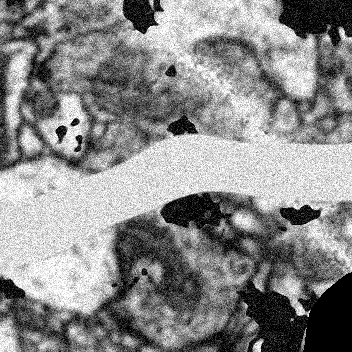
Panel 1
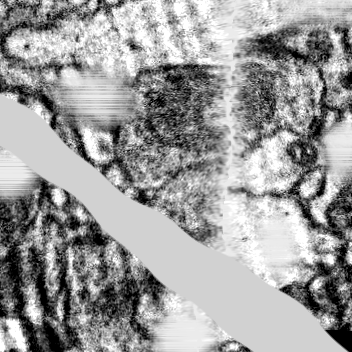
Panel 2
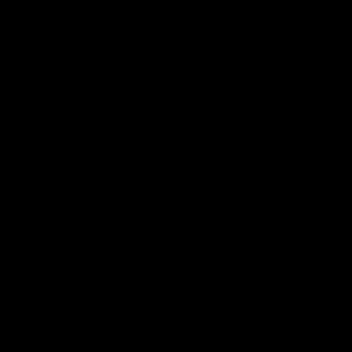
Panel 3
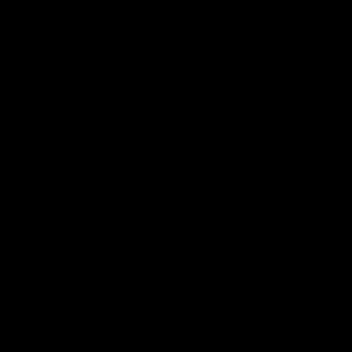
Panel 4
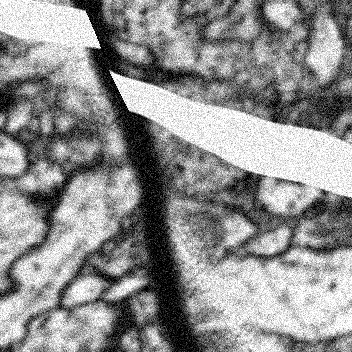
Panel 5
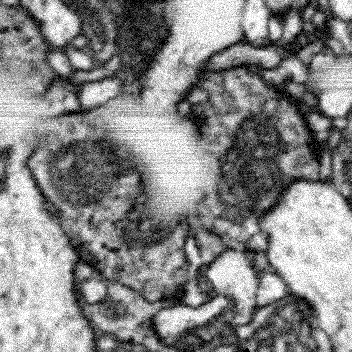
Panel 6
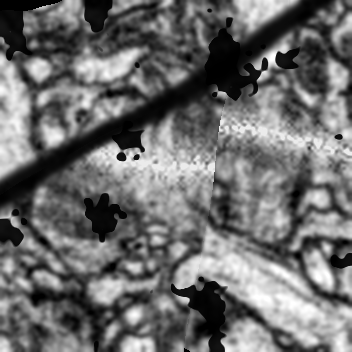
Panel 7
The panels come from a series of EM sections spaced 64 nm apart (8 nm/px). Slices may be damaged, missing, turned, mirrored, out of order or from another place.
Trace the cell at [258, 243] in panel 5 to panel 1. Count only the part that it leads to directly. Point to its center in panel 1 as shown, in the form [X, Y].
[28, 141]

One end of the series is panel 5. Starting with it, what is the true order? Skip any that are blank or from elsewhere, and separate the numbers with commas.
5, 7, 6, 1, 2

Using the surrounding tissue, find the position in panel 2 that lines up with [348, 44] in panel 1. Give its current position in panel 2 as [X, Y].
[70, 5]

